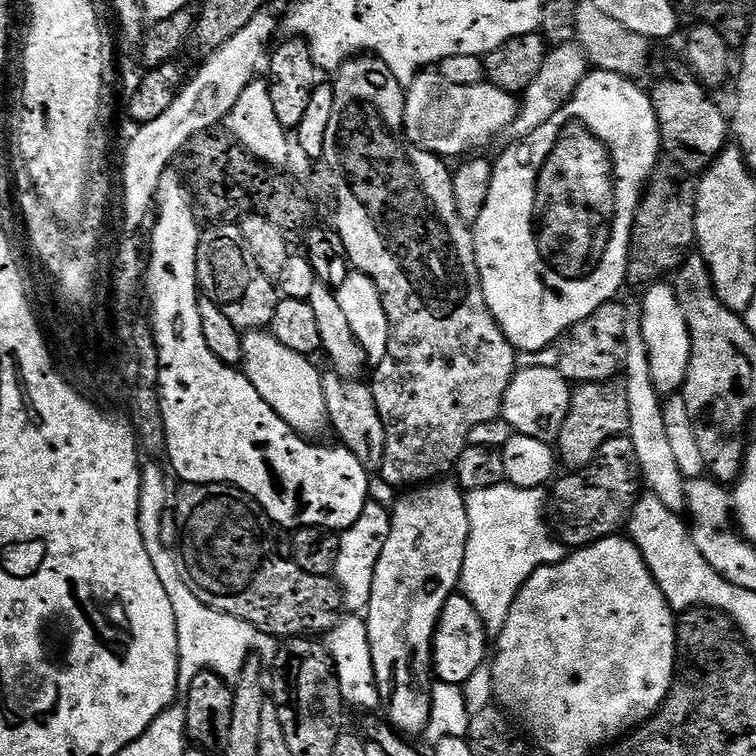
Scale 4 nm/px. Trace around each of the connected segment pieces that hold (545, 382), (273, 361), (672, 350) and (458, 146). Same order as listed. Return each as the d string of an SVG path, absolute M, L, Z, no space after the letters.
M520 368L504 395L502 418L512 427L513 433L552 444L560 439L573 391L573 385L559 368Z
M257 330L243 333L240 342L242 371L249 382L262 394L266 403L280 415L298 435L316 438L323 428L329 427L326 410L326 394L322 394L324 377L321 369L312 365L313 361L302 354L294 354L287 346L282 346L271 331Z
M657 282L643 296L644 308L642 307L640 325L650 354L650 372L654 378L654 386L662 394L679 393L683 389L688 363L692 357L692 339L688 333L688 323L682 314L682 306L676 297L676 289L671 283Z
M422 70L407 85L404 94L404 130L403 137L414 146L432 152L441 158L448 156L461 157L467 148L488 140L491 136L507 133L508 127L514 122L518 100L513 93L502 90L490 83L475 84L474 86L454 86L454 82L446 82L439 71Z

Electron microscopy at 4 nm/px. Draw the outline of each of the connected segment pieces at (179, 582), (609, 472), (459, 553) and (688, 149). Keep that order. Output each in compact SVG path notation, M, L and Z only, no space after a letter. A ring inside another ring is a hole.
M148 462L140 469L140 505L138 506L138 530L142 530L142 542L146 546L146 554L150 554L150 562L154 562L154 571L162 582L162 587L166 589L166 595L170 597L170 606L174 606L174 622L178 630L178 658L180 659L180 688L187 690L190 682L198 674L203 672L216 672L223 680L235 681L244 665L249 663L251 652L260 652L259 659L264 662L271 662L276 659L278 651L278 640L275 636L268 636L265 632L259 632L250 622L242 622L225 612L219 612L213 608L208 608L198 598L194 598L194 590L184 581L182 565L177 553L168 548L162 542L162 518L164 513L170 508L170 488L168 492L168 480L164 477L164 472L159 468L159 463Z
M627 435L615 436L598 450L592 463L579 470L569 471L560 481L557 479L550 488L550 504L556 507L564 525L558 528L561 545L569 549L585 548L588 544L619 533L628 520L636 499L642 492L640 466L636 462L634 446ZM556 484L556 485L555 485ZM569 544L569 545L568 545Z
M432 482L427 486L416 486L405 491L404 496L396 505L391 505L390 515L392 518L392 529L386 538L386 546L382 546L382 554L378 558L378 566L374 570L374 590L370 590L370 602L366 609L366 623L368 626L368 637L370 638L370 654L372 655L372 665L376 675L376 683L380 690L380 704L388 707L387 723L391 724L397 732L408 738L416 736L425 731L432 709L432 686L434 683L434 665L432 663L432 640L436 636L436 625L440 623L440 612L444 608L445 602L457 591L460 575L462 574L462 562L466 554L466 542L468 541L468 505L466 496L455 483Z
M684 66L674 69L672 76L658 81L650 88L652 108L656 111L656 121L660 127L660 147L666 153L667 159L678 162L678 166L682 166L689 174L703 174L730 144L729 117L725 109L723 112L714 101L708 100L708 94L709 89Z

